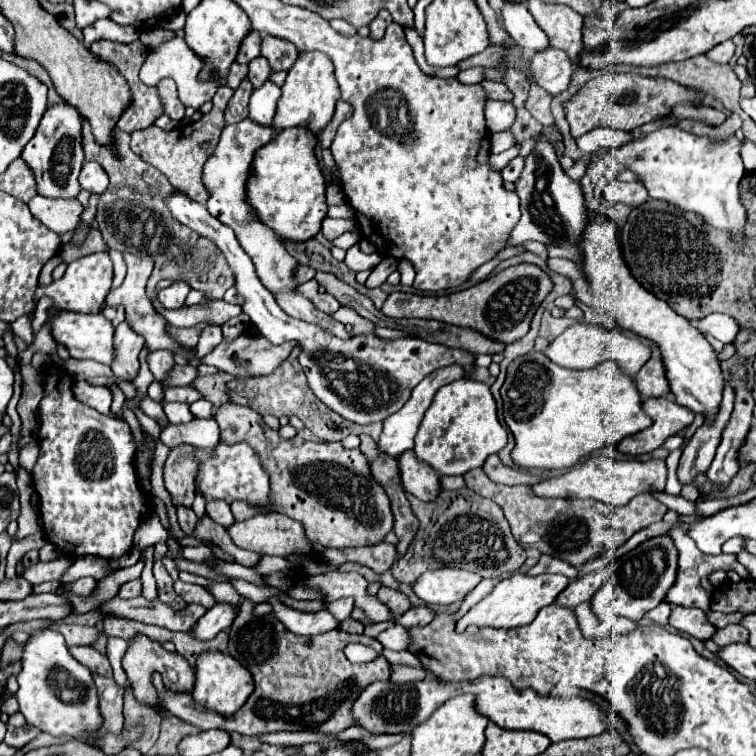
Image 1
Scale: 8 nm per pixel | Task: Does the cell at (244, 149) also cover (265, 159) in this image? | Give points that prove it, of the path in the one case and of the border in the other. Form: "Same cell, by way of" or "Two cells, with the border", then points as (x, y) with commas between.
Two cells, with the border (274, 136), (269, 144), (262, 146), (256, 152), (251, 165), (250, 177), (247, 181), (247, 203), (250, 203), (257, 213)

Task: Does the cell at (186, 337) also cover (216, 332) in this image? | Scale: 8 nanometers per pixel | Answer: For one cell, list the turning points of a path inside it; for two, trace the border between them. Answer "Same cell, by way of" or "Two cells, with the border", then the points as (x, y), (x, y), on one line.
Two cells, with the border (199, 348), (197, 344), (199, 342), (200, 334), (202, 334), (204, 328), (206, 328), (210, 324)

